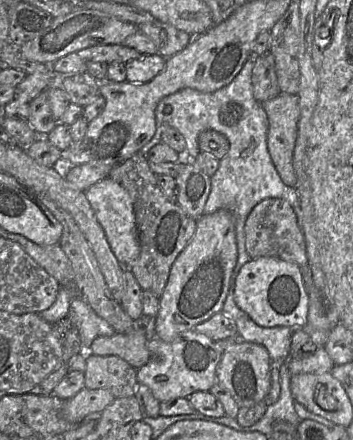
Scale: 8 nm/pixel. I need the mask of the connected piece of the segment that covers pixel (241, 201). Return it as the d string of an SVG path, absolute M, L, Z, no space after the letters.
M251 56L244 63L240 72L227 86L214 92L200 92L192 88L184 88L178 92L163 98L156 107L156 132L153 138L142 148L141 153L146 156L148 151L155 145L162 143L162 134L167 128L177 129L186 141L184 160L193 161L201 152L198 144L198 136L206 130L214 130L223 134L229 142L227 154L219 160L219 166L211 176L211 191L204 207L204 214L211 214L220 209L230 211L235 220L237 262L235 275L238 270L251 258L245 248L244 223L251 210L262 200L267 198L280 198L287 201L293 208L298 223L301 227L302 213L299 206L298 194L294 187L286 186L278 175L267 149L268 119L262 105L253 96L251 82L252 70L254 67L254 56Z

